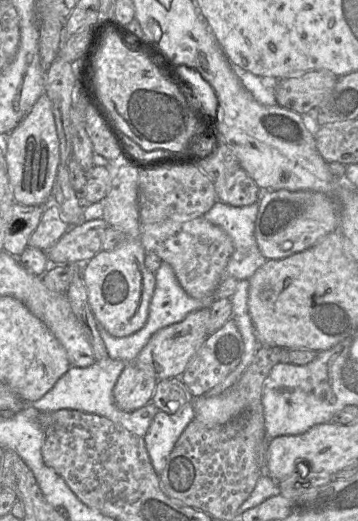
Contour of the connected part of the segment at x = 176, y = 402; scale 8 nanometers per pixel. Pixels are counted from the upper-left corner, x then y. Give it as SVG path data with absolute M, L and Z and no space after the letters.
M170 378L158 381L151 403L159 410L173 415L193 400L194 397L182 381L177 378Z

